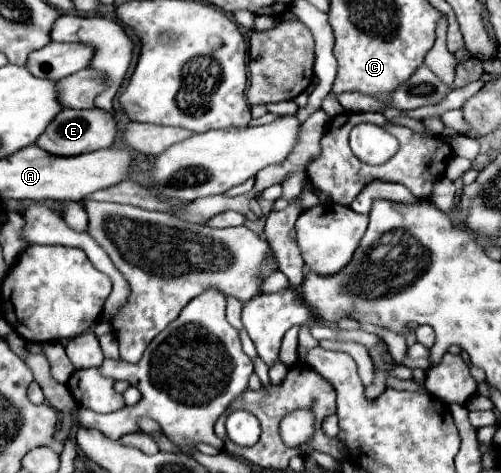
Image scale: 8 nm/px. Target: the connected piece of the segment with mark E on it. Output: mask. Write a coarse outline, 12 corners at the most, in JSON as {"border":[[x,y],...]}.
{"border":[[64,109],[36,145],[58,157],[110,147],[116,119]]}

